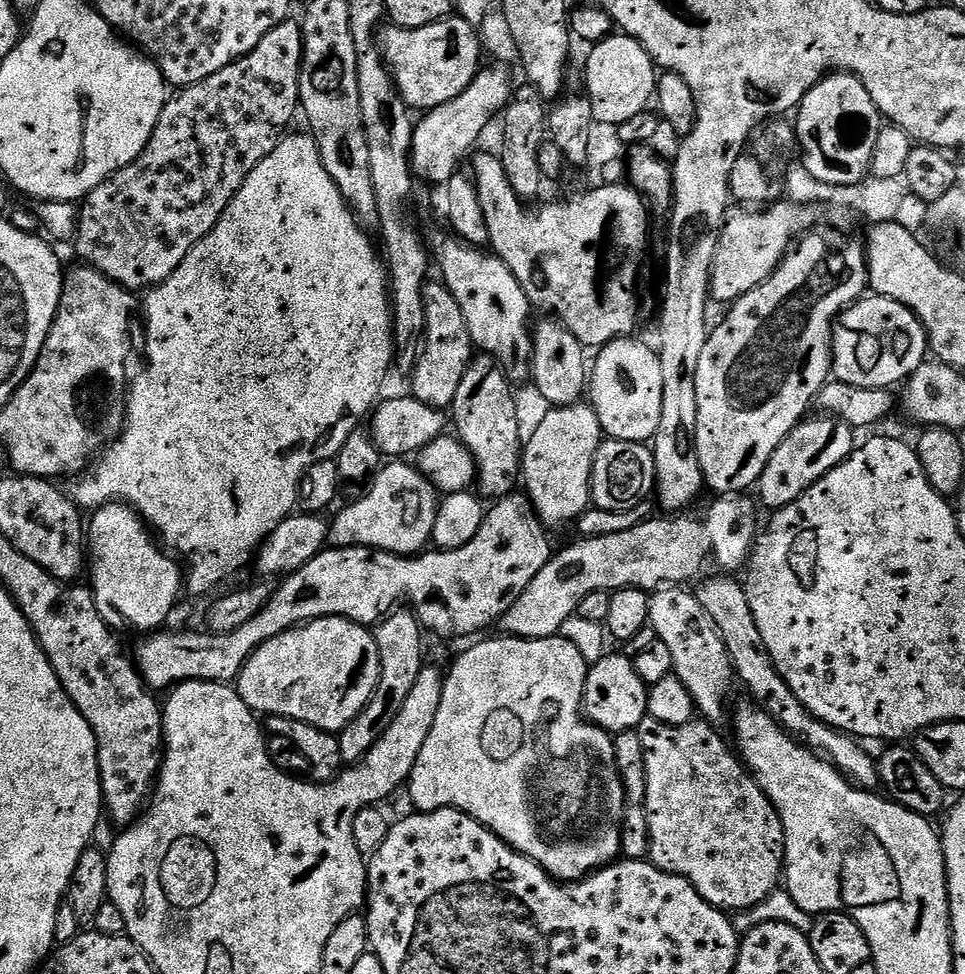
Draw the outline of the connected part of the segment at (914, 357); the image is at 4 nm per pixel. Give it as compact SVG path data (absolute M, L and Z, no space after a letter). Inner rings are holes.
M875 294L865 295L851 304L845 312L840 313L838 324L839 327L832 334L832 370L835 379L850 386L891 389L892 384L903 385L912 372L918 370L920 364L925 363L930 345L920 319L909 308L890 298Z

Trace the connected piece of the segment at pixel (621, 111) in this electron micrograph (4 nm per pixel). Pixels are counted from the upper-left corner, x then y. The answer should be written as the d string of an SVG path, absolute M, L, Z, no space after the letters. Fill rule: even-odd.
M611 34L591 50L586 64L585 91L591 100L592 117L600 123L619 127L653 103L658 69L643 46L623 34Z

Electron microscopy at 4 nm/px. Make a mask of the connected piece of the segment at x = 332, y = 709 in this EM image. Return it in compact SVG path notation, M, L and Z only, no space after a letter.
M324 616L321 620L310 620L307 624L300 625L299 628L292 628L288 632L278 634L270 638L253 652L249 660L244 664L244 669L238 677L238 691L240 697L246 702L246 706L257 714L272 716L271 718L283 718L285 720L297 720L299 724L309 724L315 728L320 728L329 734L339 734L364 711L364 707L372 701L372 695L376 693L376 687L380 684L380 651L376 645L376 637L363 624L356 624L352 620L347 620L341 616Z

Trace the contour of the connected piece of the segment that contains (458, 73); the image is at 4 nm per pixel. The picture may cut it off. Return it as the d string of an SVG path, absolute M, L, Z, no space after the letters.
M459 14L439 20L418 30L401 30L391 26L382 32L384 63L394 74L396 87L409 109L431 110L458 98L482 66L481 37L477 29Z

